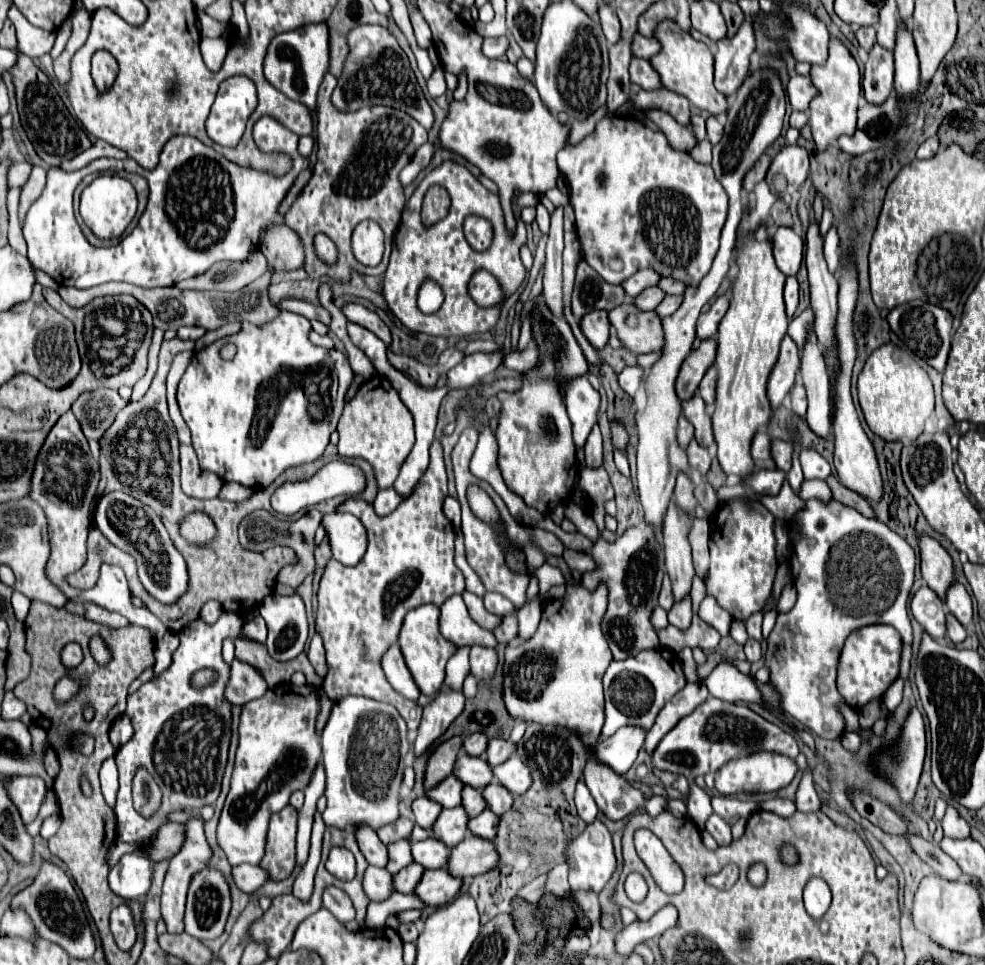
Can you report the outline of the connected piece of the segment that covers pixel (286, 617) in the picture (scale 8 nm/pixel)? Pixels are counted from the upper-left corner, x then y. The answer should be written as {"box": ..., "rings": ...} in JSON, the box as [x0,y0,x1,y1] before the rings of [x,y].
{"box":[258,593,308,661],"rings":[[[298,593],[292,595],[268,595],[258,613],[268,623],[268,653],[276,661],[290,661],[304,651],[308,639],[306,605]]]}

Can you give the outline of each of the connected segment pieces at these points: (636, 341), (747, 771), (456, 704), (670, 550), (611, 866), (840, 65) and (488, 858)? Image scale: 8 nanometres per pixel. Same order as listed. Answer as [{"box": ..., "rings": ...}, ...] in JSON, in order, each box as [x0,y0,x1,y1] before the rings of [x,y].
[{"box":[610,299,664,355],"rings":[[[630,299],[610,311],[610,323],[616,327],[624,347],[636,355],[660,351],[664,347],[660,315],[656,311],[636,309]]]},{"box":[715,751,798,795],"rings":[[[758,751],[756,753],[741,756],[730,761],[730,765],[724,765],[720,773],[715,775],[715,788],[720,795],[738,795],[738,793],[774,793],[786,787],[794,773],[798,771],[794,760],[777,753]]]},{"box":[414,693,464,755],"rings":[[[440,693],[432,705],[424,707],[422,723],[418,729],[418,737],[414,743],[414,755],[424,755],[436,739],[440,739],[446,729],[454,723],[454,719],[464,711],[464,695],[462,693]]]},{"box":[662,503,696,601],"rings":[[[676,503],[668,507],[668,513],[664,517],[664,529],[662,529],[662,541],[664,541],[664,555],[666,555],[666,571],[672,581],[672,593],[674,601],[682,601],[690,589],[692,579],[696,575],[692,567],[692,555],[690,555],[690,543],[688,543],[688,517],[682,517],[676,509]]]},{"box":[566,819,616,893],"rings":[[[598,819],[592,825],[588,825],[580,837],[576,837],[574,841],[568,843],[566,857],[568,857],[568,865],[570,865],[568,881],[570,881],[570,887],[574,891],[576,889],[580,889],[580,891],[590,889],[594,893],[600,893],[608,885],[608,881],[612,879],[612,875],[616,871],[616,855],[614,855],[614,845],[612,845],[610,831]]]},{"box":[810,37,860,151],"rings":[[[832,37],[830,53],[824,65],[812,65],[810,77],[818,95],[810,103],[810,129],[816,141],[816,147],[824,151],[830,143],[834,143],[840,135],[852,135],[856,129],[856,109],[860,99],[860,69],[846,45]]]},{"box":[448,835,498,877],"rings":[[[468,835],[460,845],[452,849],[452,859],[448,863],[448,869],[456,877],[476,877],[482,873],[488,873],[496,869],[498,853],[496,845],[490,839]]]}]

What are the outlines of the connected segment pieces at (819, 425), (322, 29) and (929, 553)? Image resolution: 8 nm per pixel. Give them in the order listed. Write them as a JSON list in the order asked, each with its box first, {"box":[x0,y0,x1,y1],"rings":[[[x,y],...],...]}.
[{"box":[802,329,830,439],"rings":[[[808,329],[808,337],[802,349],[802,385],[808,395],[806,421],[816,435],[830,439],[830,403],[828,403],[828,373],[822,351],[816,341],[816,333]]]},{"box":[264,23,330,111],"rings":[[[326,23],[304,25],[296,31],[288,31],[276,35],[268,47],[268,55],[264,59],[264,75],[266,79],[282,91],[286,97],[304,103],[312,111],[316,109],[318,87],[328,73],[330,67],[330,35]]]},{"box":[920,537,956,599],"rings":[[[920,537],[920,557],[922,557],[920,569],[924,581],[928,583],[930,589],[934,589],[934,593],[940,599],[946,599],[948,589],[956,583],[952,557],[938,541],[930,537]]]}]

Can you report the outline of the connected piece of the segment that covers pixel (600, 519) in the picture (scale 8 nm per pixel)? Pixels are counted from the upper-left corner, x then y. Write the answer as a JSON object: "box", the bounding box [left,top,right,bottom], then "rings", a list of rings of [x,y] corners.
{"box":[578,467,614,531],"rings":[[[582,467],[580,473],[578,473],[578,487],[582,487],[588,497],[590,497],[592,505],[592,518],[596,521],[598,529],[604,531],[604,517],[606,517],[606,511],[604,511],[604,503],[614,499],[614,487],[610,483],[610,477],[606,473],[604,467],[598,467],[598,469],[590,469],[590,467]]]}

